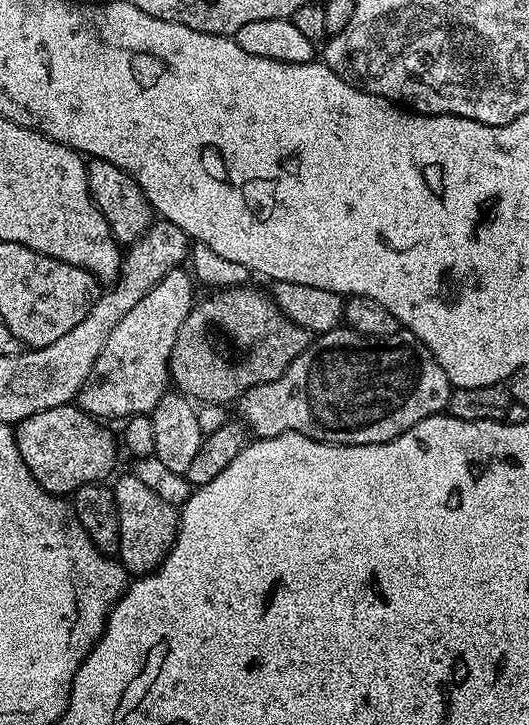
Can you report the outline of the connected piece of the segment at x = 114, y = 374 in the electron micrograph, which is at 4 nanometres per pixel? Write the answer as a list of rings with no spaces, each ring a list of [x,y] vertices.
[[[187,267],[170,270],[170,274],[154,285],[124,315],[122,322],[110,330],[110,338],[106,338],[106,346],[102,346],[102,354],[98,354],[94,362],[94,370],[75,398],[83,412],[105,421],[119,421],[129,416],[147,416],[158,406],[158,398],[170,388],[168,363],[174,341],[194,303],[192,283],[194,277]]]

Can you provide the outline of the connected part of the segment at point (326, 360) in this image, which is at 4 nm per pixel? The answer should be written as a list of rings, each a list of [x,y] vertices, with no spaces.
[[[341,326],[317,335],[274,382],[246,390],[238,407],[243,423],[260,438],[297,432],[327,444],[385,444],[422,418],[441,415],[452,392],[446,370],[413,332],[364,336]]]

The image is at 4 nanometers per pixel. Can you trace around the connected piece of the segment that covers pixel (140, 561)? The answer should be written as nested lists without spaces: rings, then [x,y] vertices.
[[[128,474],[114,484],[116,505],[118,506],[118,526],[120,527],[120,551],[118,559],[124,569],[137,577],[146,576],[156,571],[160,563],[168,557],[176,542],[178,531],[177,505],[158,498],[150,486],[142,483],[142,478]]]

